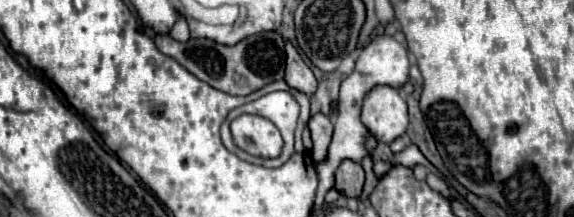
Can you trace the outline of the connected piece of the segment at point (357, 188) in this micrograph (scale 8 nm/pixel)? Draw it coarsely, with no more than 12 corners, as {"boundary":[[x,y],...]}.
{"boundary":[[344,160],[336,170],[336,190],[358,198],[364,170]]}

